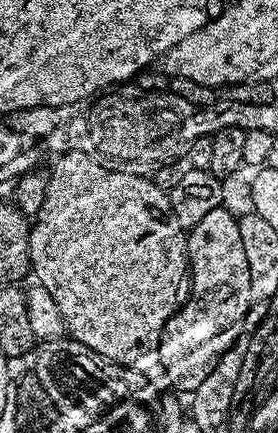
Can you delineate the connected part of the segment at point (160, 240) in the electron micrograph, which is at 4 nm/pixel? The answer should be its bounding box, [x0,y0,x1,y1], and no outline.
[31,151,189,372]

